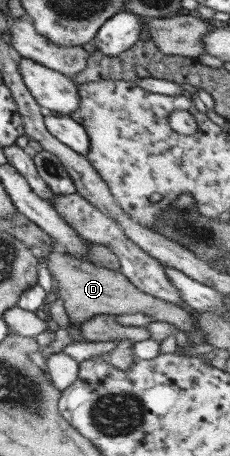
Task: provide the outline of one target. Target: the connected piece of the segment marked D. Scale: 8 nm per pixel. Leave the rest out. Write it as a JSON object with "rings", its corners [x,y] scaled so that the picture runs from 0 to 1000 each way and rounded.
{"rings":[[[261,546],[222,550],[196,568],[222,610],[235,614],[235,632],[252,640],[252,651],[278,660],[283,680],[300,693],[300,715],[348,721],[361,706],[417,693],[417,689],[626,686],[661,693],[665,704],[735,706],[813,730],[861,724],[826,680],[630,645],[574,625],[522,592],[491,594],[426,586],[391,572],[343,568]]]}

